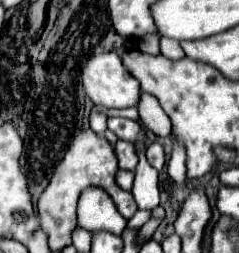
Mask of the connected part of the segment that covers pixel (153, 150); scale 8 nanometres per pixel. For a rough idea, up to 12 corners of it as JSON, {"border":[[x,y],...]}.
{"border":[[159,143],[147,149],[147,161],[157,171],[165,165],[165,153]]}

